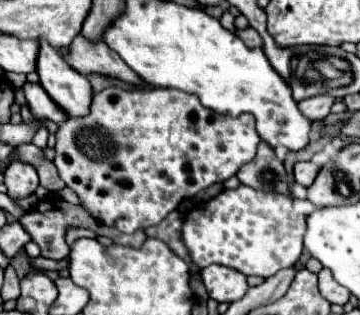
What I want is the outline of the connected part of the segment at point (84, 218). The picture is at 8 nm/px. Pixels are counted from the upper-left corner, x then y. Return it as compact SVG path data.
M50 197L50 199L46 199L46 201L40 201L34 211L26 213L26 215L20 219L20 223L24 223L24 229L30 231L32 241L42 249L42 257L54 259L54 261L60 261L60 259L64 259L64 257L68 255L70 249L68 249L68 245L66 245L64 235L66 235L66 229L72 227L72 225L74 225L74 227L92 229L92 231L96 231L98 235L110 237L110 239L112 239L114 243L118 243L118 245L142 247L142 243L146 241L146 233L144 233L144 231L136 231L136 233L132 233L132 235L124 235L124 233L120 233L120 231L116 231L116 229L112 229L112 227L96 221L96 217L92 219L92 215L90 215L84 207L80 207L80 205L70 205L70 203L66 203L66 201L58 199L58 197Z

